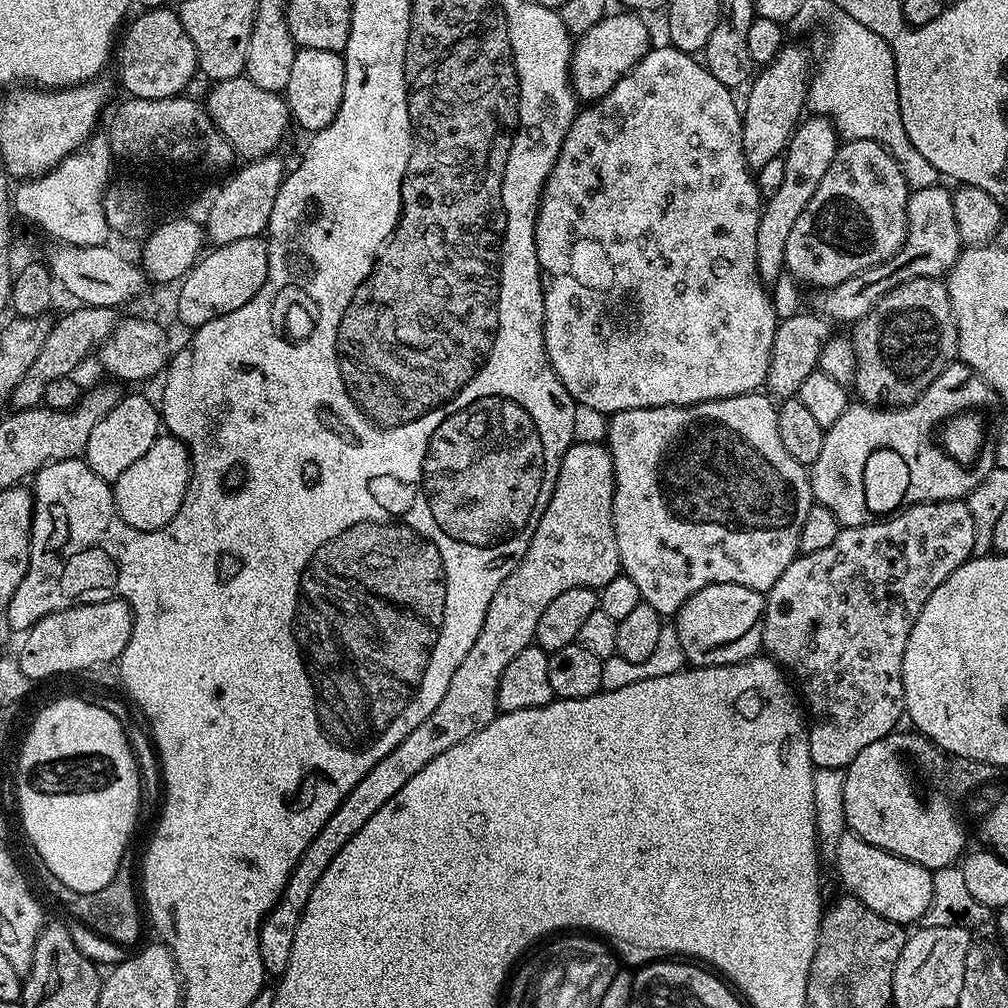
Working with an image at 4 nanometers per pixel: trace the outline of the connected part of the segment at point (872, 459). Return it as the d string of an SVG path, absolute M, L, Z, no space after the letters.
M959 362L949 364L934 382L930 382L927 390L921 394L920 399L915 404L905 404L899 408L889 408L887 406L873 406L863 402L853 403L830 426L824 434L822 448L818 453L818 458L810 466L810 481L812 484L812 498L815 503L822 505L830 514L834 514L836 521L843 527L853 528L863 524L873 524L878 518L887 517L889 514L895 514L901 508L910 504L929 504L939 500L964 500L981 482L992 473L996 467L996 438L994 435L994 420L992 424L992 415L996 412L998 397L996 391L986 383L970 366Z

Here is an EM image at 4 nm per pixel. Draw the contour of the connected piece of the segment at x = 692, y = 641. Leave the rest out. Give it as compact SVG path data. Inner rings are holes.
M707 584L694 593L674 617L685 661L694 668L709 668L740 664L757 655L764 642L764 597L765 593L737 584Z

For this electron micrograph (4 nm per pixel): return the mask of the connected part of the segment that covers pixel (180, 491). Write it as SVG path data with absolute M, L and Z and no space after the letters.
M161 434L156 441L134 462L134 466L122 470L122 474L111 485L111 499L114 501L114 512L121 516L123 523L139 532L153 532L165 528L178 514L188 489L190 465L188 448L171 434Z

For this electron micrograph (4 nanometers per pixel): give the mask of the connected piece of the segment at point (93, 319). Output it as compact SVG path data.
M76 306L73 312L66 313L60 321L57 319L53 323L50 334L46 334L42 354L34 358L34 366L30 366L26 378L22 378L18 386L14 386L11 407L16 410L37 407L43 401L47 384L63 376L72 376L76 372L75 368L110 338L110 334L121 319L121 313L117 309L102 306Z

